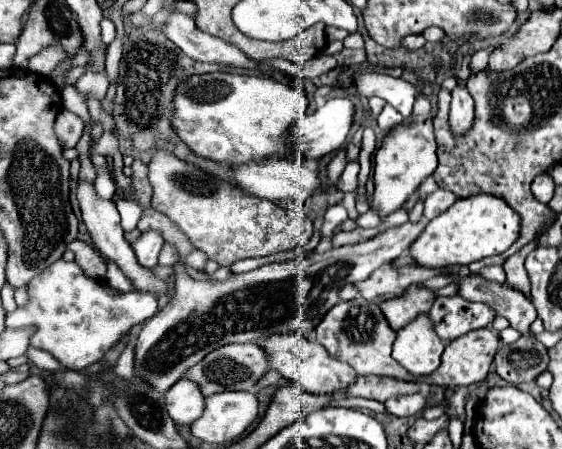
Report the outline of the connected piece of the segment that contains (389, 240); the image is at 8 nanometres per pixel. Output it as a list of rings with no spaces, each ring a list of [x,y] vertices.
[[[142,208],[138,230],[156,228],[166,242],[172,242],[179,253],[174,265],[175,292],[172,300],[154,318],[146,320],[146,326],[136,342],[134,372],[160,392],[166,392],[182,374],[198,364],[208,352],[232,342],[262,342],[270,334],[300,332],[310,338],[314,326],[322,322],[330,308],[340,302],[340,290],[344,284],[356,284],[366,280],[376,268],[394,262],[406,254],[410,244],[420,236],[426,226],[426,218],[418,222],[406,222],[402,226],[388,228],[378,236],[352,244],[332,248],[324,254],[314,254],[304,260],[292,260],[282,264],[268,264],[244,274],[232,274],[228,280],[192,280],[186,272],[186,256],[194,249],[184,234],[154,208]]]

